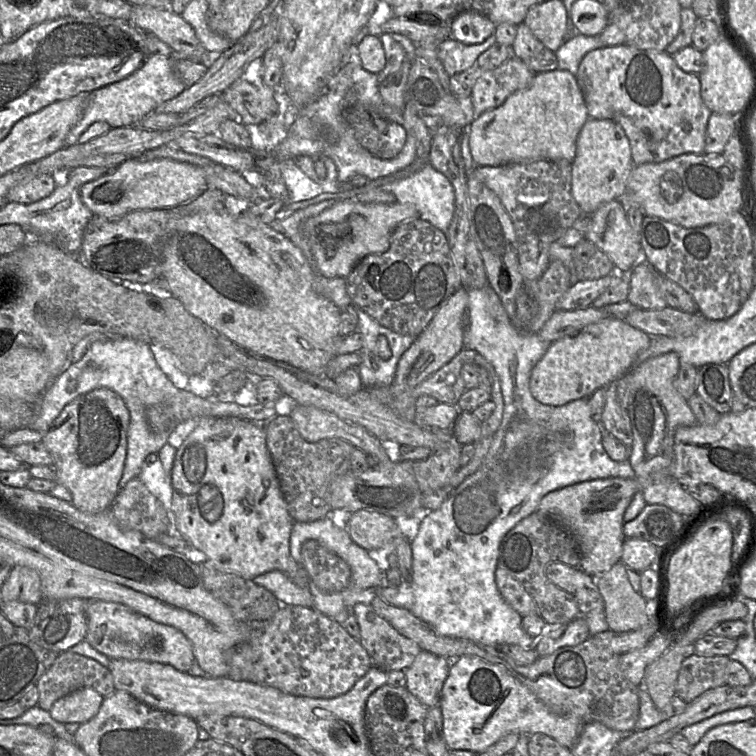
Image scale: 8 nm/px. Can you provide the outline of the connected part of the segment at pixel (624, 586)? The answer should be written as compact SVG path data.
M622 562L595 579L603 598L604 614L610 631L636 630L648 622L648 602L632 588Z

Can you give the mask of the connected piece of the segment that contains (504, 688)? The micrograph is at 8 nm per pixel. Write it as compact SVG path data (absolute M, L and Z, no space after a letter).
M471 655L459 657L450 664L439 707L447 748L472 751L477 755L484 753L511 733L543 733L571 750L585 725L578 718L562 717L553 713L504 666L491 664Z

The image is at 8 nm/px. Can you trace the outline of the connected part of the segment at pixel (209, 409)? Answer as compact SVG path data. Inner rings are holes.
M113 337L92 343L78 361L66 366L42 393L37 401L36 411L26 427L45 433L69 402L97 388L107 388L117 393L130 415L126 457L118 484L119 489L140 474L146 456L158 453L167 444L170 434L180 422L199 420L203 417L236 417L266 423L277 414L275 403L242 406L232 402L233 396L203 399L191 392L177 389L158 366L149 344L129 338ZM155 404L164 404L173 412L172 424L166 433L154 433L147 424L145 410Z

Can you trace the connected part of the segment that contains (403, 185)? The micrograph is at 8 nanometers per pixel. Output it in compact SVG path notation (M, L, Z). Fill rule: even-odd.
M425 163L419 168L413 165L404 171L383 178L386 178L387 184L379 188L393 194L399 203L413 204L418 210L420 219L431 223L444 233L447 231L454 215L455 194L446 176L435 170L430 163Z

